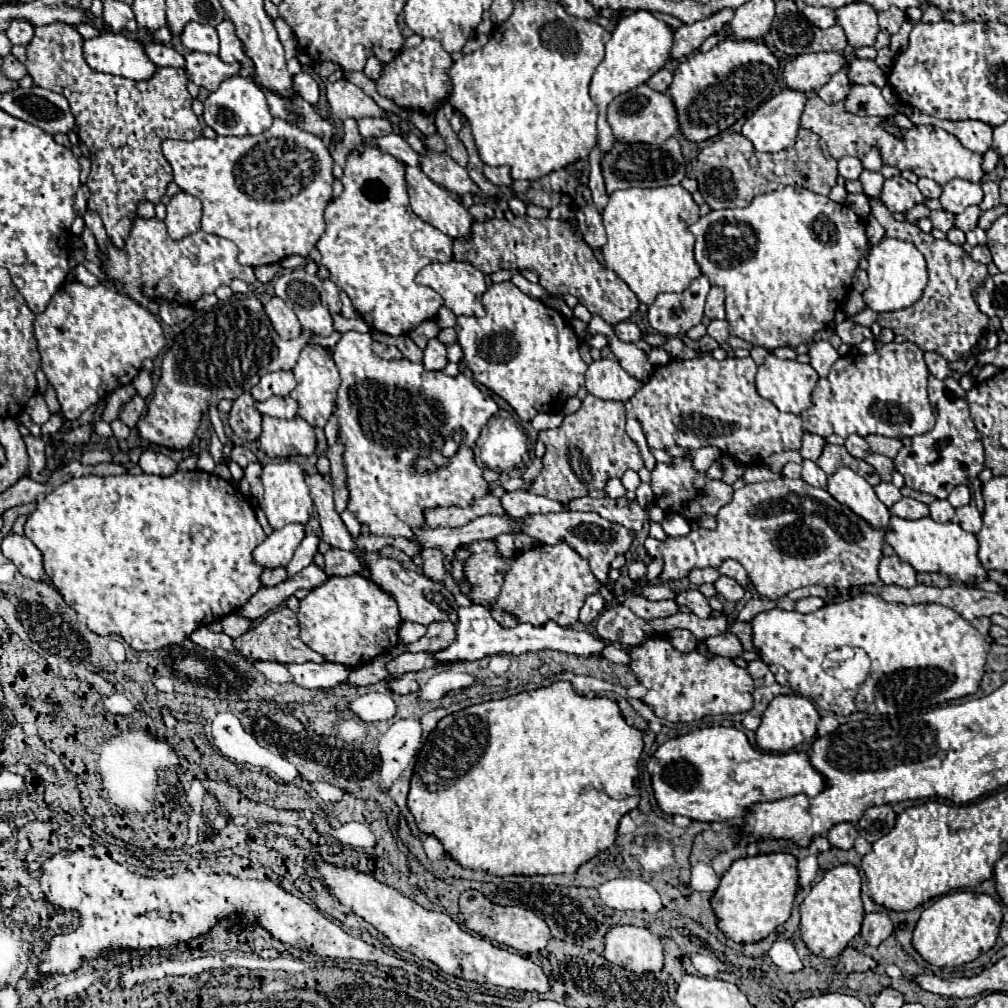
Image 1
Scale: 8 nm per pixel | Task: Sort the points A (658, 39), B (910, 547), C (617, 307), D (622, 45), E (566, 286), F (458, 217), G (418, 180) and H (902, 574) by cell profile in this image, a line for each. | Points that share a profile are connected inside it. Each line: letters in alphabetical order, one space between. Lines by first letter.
A D
B
C E
F G
H

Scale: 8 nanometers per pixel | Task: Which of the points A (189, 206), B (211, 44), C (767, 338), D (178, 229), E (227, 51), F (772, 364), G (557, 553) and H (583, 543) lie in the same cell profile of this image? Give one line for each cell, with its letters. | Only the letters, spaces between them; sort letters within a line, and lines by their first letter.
A D
B
C
E
F
G
H

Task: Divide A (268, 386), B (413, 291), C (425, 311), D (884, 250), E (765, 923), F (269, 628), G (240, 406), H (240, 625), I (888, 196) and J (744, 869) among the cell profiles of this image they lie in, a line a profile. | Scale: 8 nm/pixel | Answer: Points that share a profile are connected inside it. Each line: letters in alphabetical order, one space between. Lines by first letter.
A
B C
D
E J
F
G
H
I

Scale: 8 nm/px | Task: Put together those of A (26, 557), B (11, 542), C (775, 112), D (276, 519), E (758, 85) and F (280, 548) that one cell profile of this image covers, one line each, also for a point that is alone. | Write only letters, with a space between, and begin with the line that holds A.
A B
C
D
E
F

